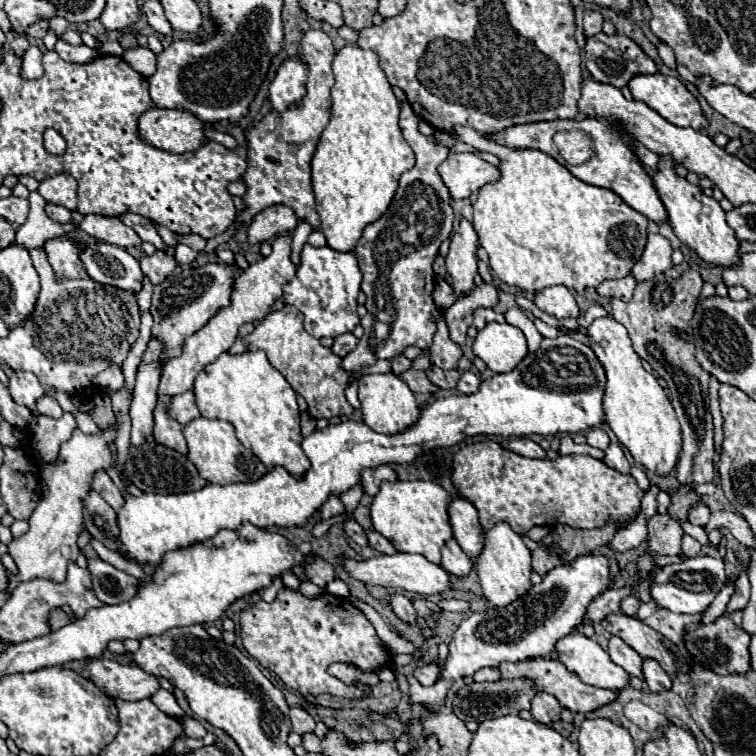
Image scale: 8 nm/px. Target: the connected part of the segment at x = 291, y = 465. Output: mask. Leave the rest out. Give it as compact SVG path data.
M263 350L243 352L239 356L225 352L213 364L207 364L203 372L199 372L193 392L201 416L231 422L239 442L249 448L267 466L267 470L281 466L295 478L303 478L309 470L309 460L301 450L303 436L299 430L295 390L283 374L269 364Z

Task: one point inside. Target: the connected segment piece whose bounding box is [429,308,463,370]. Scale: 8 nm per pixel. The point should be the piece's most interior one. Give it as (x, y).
(444, 353)

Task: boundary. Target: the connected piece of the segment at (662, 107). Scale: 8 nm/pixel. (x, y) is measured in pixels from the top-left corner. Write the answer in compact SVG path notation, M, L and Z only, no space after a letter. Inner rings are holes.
M663 74L635 76L627 86L635 100L645 102L675 126L689 126L693 130L703 130L707 126L699 102L679 78Z

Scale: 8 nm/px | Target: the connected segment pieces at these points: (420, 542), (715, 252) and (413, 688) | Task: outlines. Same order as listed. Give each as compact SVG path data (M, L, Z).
M385 482L381 484L379 494L373 498L371 504L371 520L373 528L383 534L399 552L421 554L429 562L441 562L441 548L447 540L453 538L453 530L449 524L449 494L443 486L435 482Z
M661 156L659 170L653 174L653 184L659 192L661 202L665 204L669 224L683 244L695 250L697 256L707 264L721 268L735 268L739 264L739 240L725 222L723 208L717 200L705 196L699 186L693 186L685 178L679 178L673 170L673 160L669 160L669 156Z
M589 554L577 558L573 564L563 564L553 568L539 586L533 586L521 600L505 608L493 608L481 614L469 614L455 630L449 642L449 658L443 668L441 678L433 686L421 686L415 676L407 676L409 682L409 702L421 704L425 710L435 712L445 704L445 696L457 678L473 676L479 668L499 666L501 662L519 662L539 656L549 656L557 640L571 634L575 626L581 624L585 608L593 598L597 598L609 584L609 564L607 558L599 554Z

